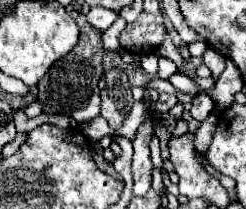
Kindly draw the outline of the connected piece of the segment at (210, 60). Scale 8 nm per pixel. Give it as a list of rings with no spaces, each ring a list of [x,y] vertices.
[[[207,48],[207,52],[201,58],[203,58],[203,64],[211,70],[211,78],[213,78],[213,84],[215,84],[217,78],[219,78],[219,74],[225,70],[225,56],[219,54],[213,48]]]

